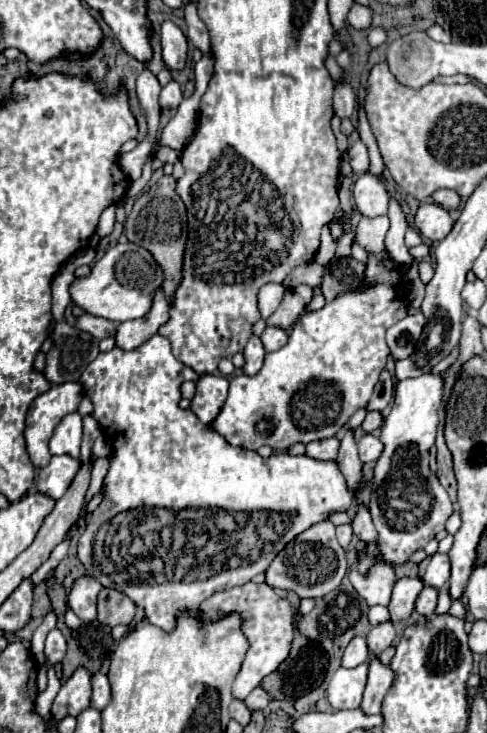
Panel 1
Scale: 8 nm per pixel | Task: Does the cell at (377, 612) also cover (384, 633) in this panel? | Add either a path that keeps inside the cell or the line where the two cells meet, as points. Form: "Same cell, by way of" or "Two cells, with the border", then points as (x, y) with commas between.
Two cells, with the border (371, 628), (374, 628), (376, 625), (380, 625), (380, 623), (385, 623), (386, 621), (390, 620)

